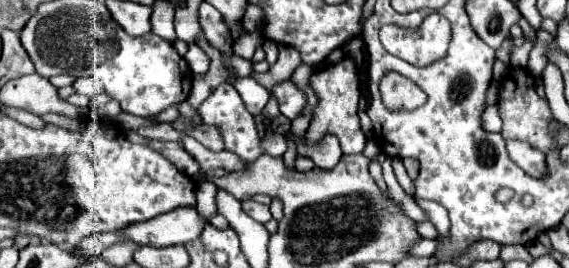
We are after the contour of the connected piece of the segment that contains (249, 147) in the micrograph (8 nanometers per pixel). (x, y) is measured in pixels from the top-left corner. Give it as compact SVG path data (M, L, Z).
M219 84L213 90L213 94L201 104L201 118L203 118L203 124L215 124L221 130L223 140L225 140L225 150L235 152L245 162L253 162L253 160L257 160L261 156L259 136L257 136L257 128L255 128L255 118L245 108L239 92L231 84Z

